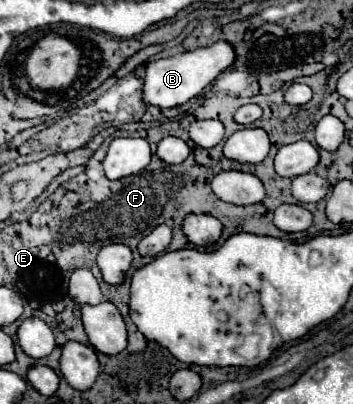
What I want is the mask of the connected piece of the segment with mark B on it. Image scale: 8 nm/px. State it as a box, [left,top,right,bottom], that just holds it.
[143,40,235,108]

